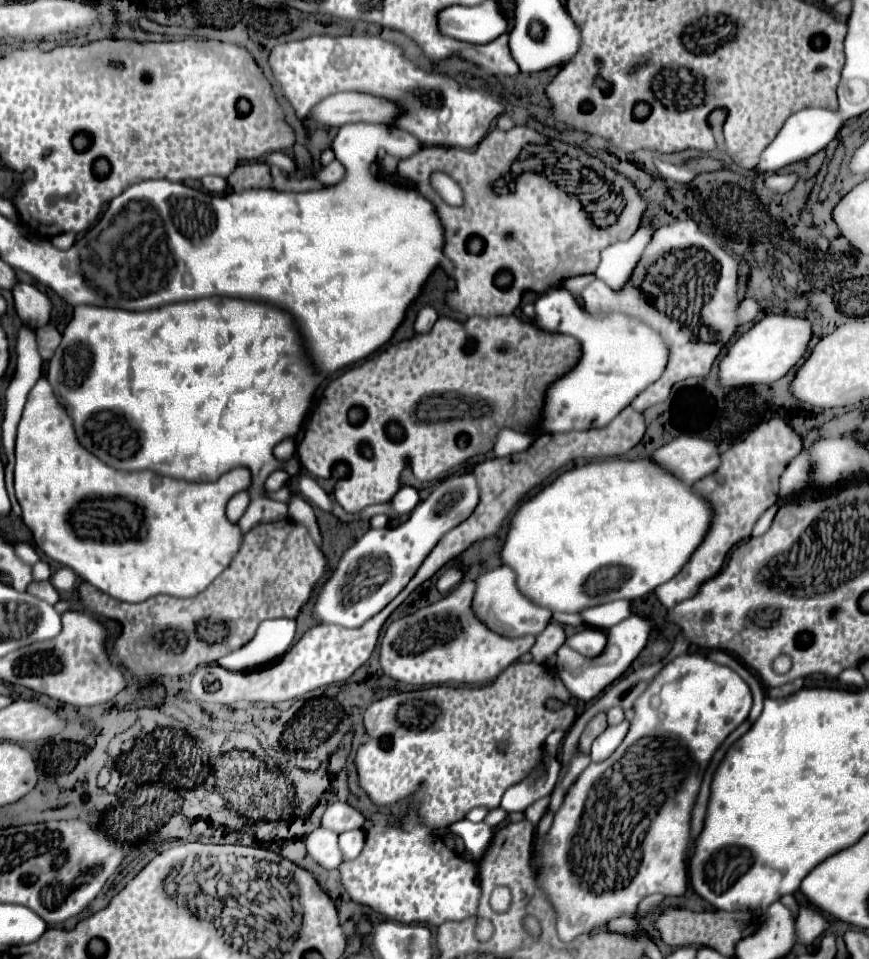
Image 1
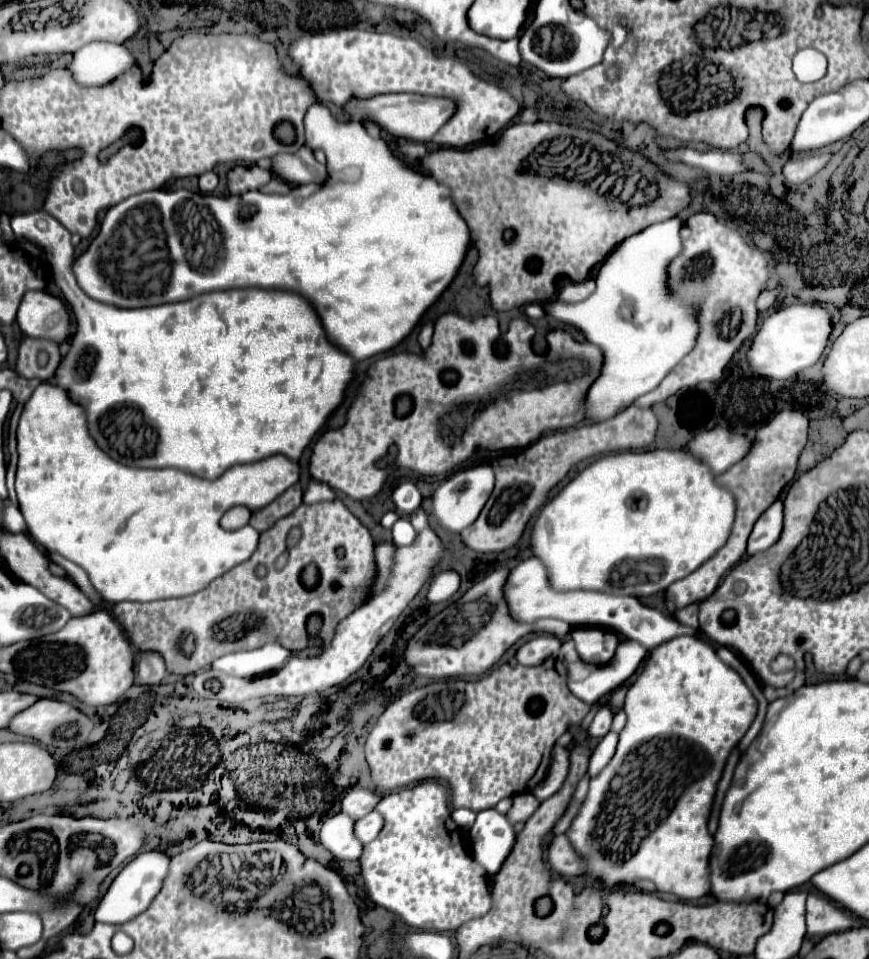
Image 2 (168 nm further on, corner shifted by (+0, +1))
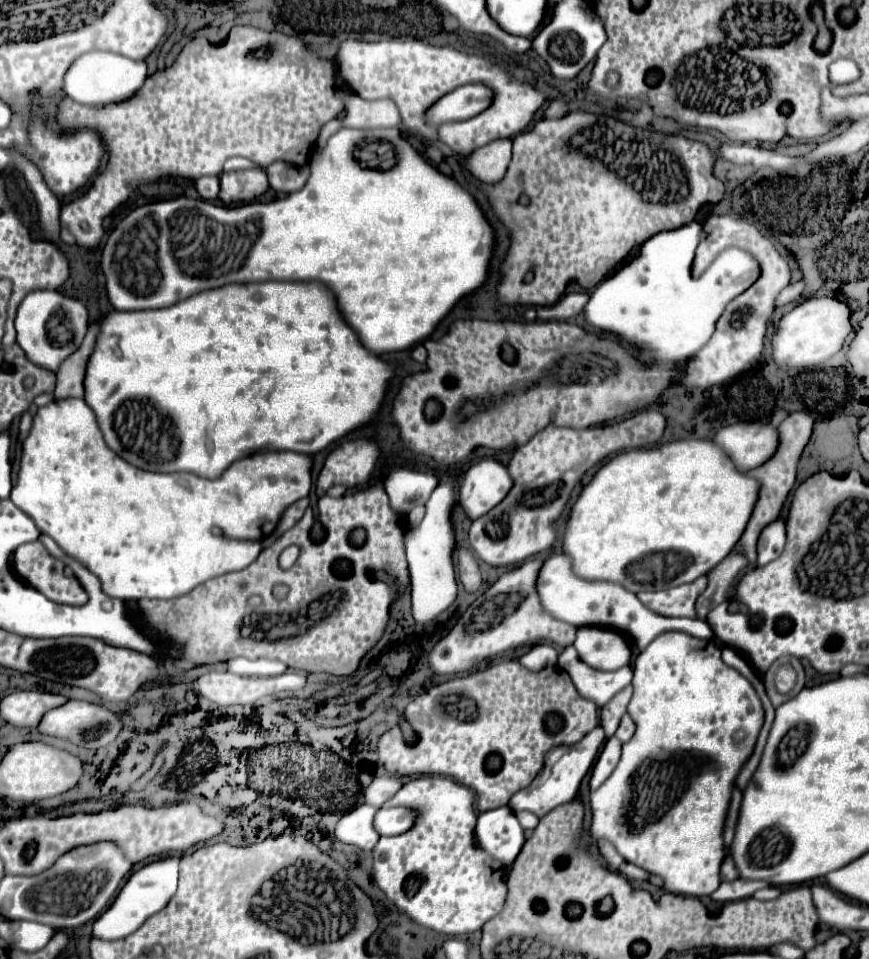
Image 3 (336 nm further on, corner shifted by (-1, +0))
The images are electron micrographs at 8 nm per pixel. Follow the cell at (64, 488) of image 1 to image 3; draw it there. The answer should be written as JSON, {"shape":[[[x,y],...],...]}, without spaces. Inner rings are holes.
{"shape":[[[66,398],[50,402],[34,416],[30,436],[24,442],[18,484],[10,500],[36,522],[40,532],[58,542],[61,549],[56,558],[73,569],[86,591],[92,592],[92,574],[96,574],[108,596],[122,598],[124,604],[133,601],[137,604],[140,598],[176,598],[188,594],[194,586],[210,578],[250,566],[262,546],[260,542],[240,540],[266,540],[276,530],[284,510],[310,494],[310,472],[312,456],[296,452],[262,452],[236,460],[214,480],[188,472],[144,472],[120,460],[120,456],[104,444],[96,416],[82,398]],[[207,519],[212,519],[212,524],[222,530],[222,536],[212,534]],[[74,560],[80,560],[90,572],[86,572],[86,568],[74,568]]]}

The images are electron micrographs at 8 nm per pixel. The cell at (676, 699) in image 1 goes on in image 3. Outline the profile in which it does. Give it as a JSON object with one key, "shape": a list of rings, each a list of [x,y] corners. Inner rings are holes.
{"shape":[[[662,632],[660,636],[656,636],[648,644],[648,648],[644,652],[640,652],[640,656],[634,662],[632,686],[634,686],[634,696],[628,704],[628,714],[636,722],[636,734],[632,736],[630,742],[622,744],[622,758],[620,758],[616,770],[610,774],[610,778],[598,790],[590,792],[590,808],[592,808],[590,834],[596,840],[600,840],[600,838],[610,840],[616,846],[616,850],[624,856],[626,862],[632,862],[650,874],[662,876],[664,890],[674,892],[674,894],[682,894],[682,896],[710,896],[722,882],[720,880],[720,864],[726,856],[722,832],[724,832],[728,806],[732,800],[734,782],[754,750],[756,736],[760,734],[760,728],[764,724],[764,708],[762,708],[760,698],[756,696],[756,690],[752,688],[752,684],[748,684],[748,680],[744,680],[744,676],[740,676],[740,672],[736,672],[734,668],[728,668],[726,664],[722,664],[720,648],[712,640],[700,640],[700,638],[694,638],[684,632]],[[740,728],[746,730],[746,740],[744,740],[744,744],[734,744],[732,734]]]}

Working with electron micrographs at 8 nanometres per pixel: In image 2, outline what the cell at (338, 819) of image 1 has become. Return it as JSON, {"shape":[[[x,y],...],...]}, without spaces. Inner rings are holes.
{"shape":[[[351,789],[343,799],[341,799],[341,813],[351,815],[351,819],[361,819],[367,813],[371,813],[375,809],[375,805],[379,803],[381,795],[369,789]]]}

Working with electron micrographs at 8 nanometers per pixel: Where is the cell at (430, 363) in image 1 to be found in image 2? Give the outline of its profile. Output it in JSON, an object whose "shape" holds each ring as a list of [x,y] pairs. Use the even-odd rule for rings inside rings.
{"shape":[[[447,313],[437,319],[433,343],[423,351],[423,355],[395,353],[373,363],[369,377],[365,377],[347,409],[347,423],[341,429],[329,429],[313,445],[309,459],[313,479],[327,483],[357,501],[365,501],[373,499],[383,489],[383,483],[391,473],[391,469],[377,467],[377,461],[387,455],[391,445],[401,449],[401,453],[397,451],[395,469],[403,467],[419,475],[441,475],[469,459],[479,447],[491,451],[527,447],[539,439],[539,435],[581,423],[585,393],[601,369],[601,351],[589,341],[581,343],[573,339],[563,329],[549,331],[545,335],[547,347],[543,351],[535,351],[535,327],[527,319],[511,319],[503,337],[507,355],[497,351],[499,337],[499,321],[493,315],[469,321],[455,313]]]}

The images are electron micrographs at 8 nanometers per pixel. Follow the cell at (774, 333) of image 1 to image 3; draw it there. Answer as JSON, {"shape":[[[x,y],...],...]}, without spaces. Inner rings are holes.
{"shape":[[[808,298],[800,306],[796,306],[792,312],[782,316],[780,328],[776,330],[772,338],[774,346],[774,360],[782,368],[808,368],[808,366],[820,366],[828,358],[832,358],[836,352],[842,350],[844,340],[852,332],[850,324],[850,308],[846,302],[840,302],[836,298]]]}

